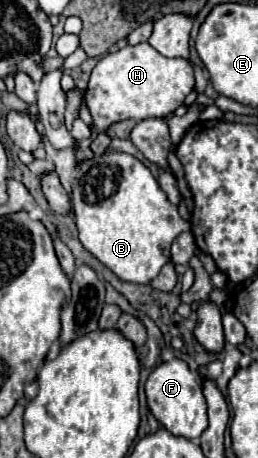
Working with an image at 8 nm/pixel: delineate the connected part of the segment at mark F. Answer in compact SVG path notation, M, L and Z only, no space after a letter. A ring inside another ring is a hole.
M180 359L162 363L150 373L150 377L146 381L146 399L148 399L148 409L152 411L152 415L172 435L196 439L208 427L206 399L204 399L202 387L200 387L198 379L192 375L192 371L188 369L188 365Z

